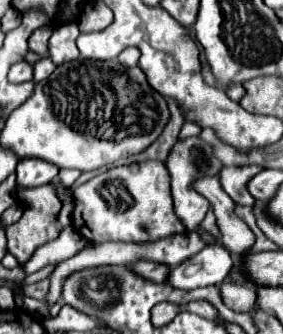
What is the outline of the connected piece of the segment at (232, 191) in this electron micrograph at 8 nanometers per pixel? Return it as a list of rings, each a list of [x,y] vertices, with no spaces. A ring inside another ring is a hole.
[[[247,167],[247,169],[221,169],[221,185],[225,193],[235,201],[235,205],[253,207],[255,199],[247,193],[247,177],[253,177],[261,169]]]

